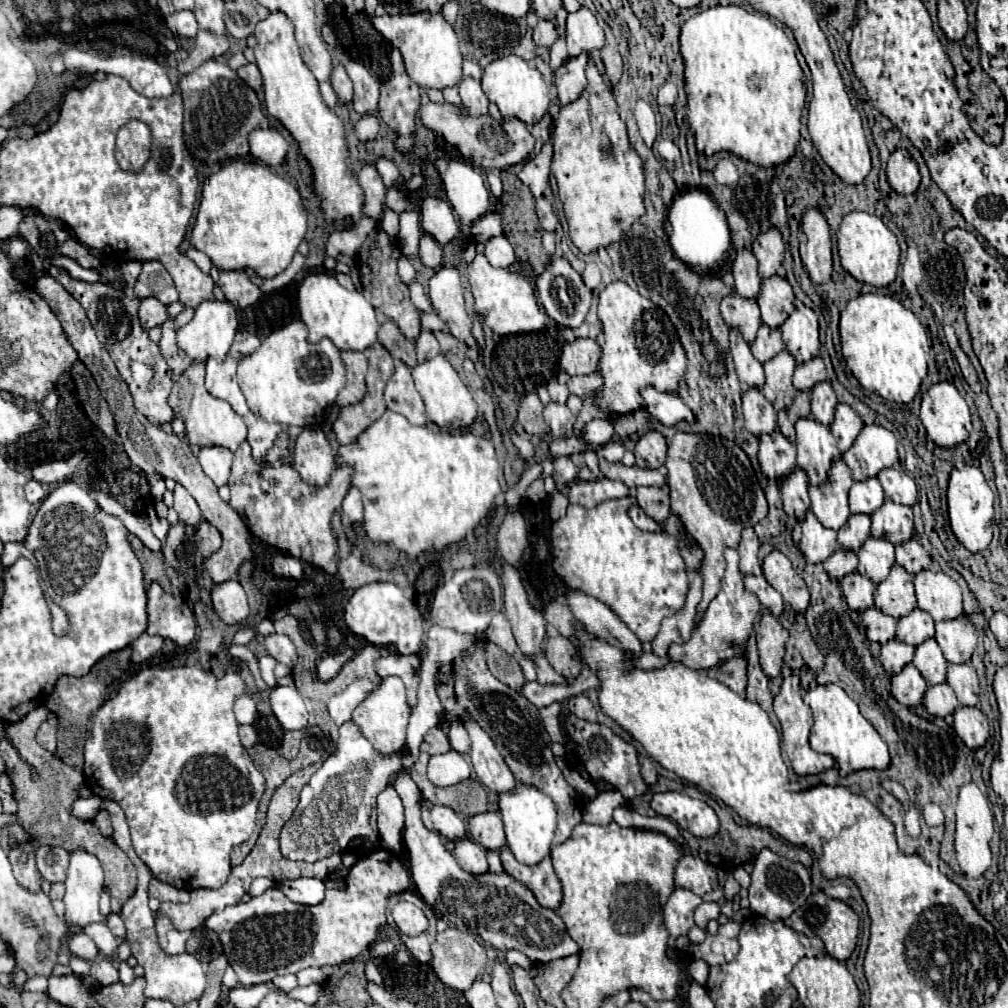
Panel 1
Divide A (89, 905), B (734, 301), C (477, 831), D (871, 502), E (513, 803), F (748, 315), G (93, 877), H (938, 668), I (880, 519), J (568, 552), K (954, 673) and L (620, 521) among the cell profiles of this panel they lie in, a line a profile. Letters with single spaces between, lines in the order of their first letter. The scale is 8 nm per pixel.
A G
B F
C
D
E
H
I
J L
K

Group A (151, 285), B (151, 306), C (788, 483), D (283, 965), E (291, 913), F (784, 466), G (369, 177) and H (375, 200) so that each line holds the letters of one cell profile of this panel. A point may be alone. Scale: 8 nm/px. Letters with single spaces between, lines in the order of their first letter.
A
B
C
D E
F
G H

